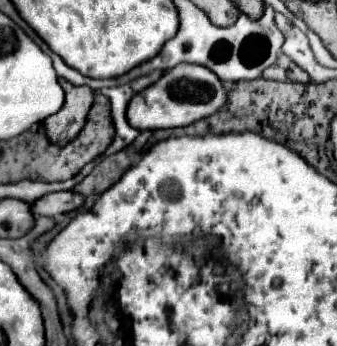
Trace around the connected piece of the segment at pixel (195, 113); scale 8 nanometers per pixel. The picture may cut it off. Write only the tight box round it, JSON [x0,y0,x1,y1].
[128,64,228,130]

